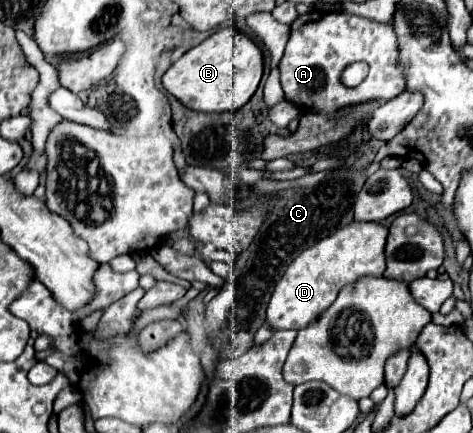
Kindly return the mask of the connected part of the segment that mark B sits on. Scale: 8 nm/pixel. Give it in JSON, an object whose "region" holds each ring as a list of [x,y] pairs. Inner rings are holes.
{"region":[[[224,27],[204,39],[200,45],[184,53],[162,77],[164,89],[174,95],[184,107],[200,113],[238,111],[250,101],[262,79],[262,51],[244,33],[234,27]]]}

